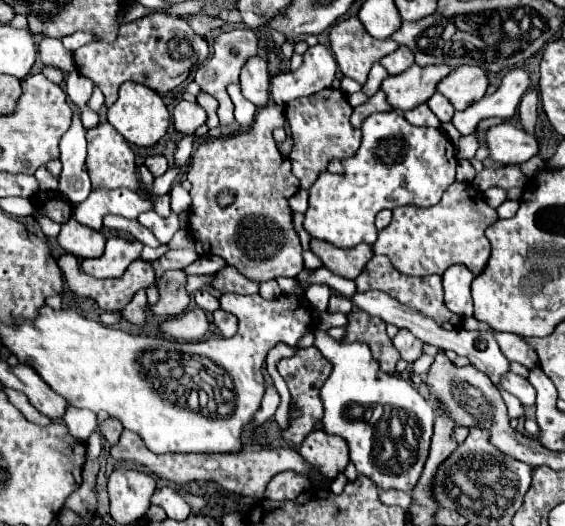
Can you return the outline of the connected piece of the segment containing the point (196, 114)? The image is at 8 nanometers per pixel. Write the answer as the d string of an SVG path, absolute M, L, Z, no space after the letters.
M181 99L173 109L173 125L175 131L181 135L193 135L199 125L203 125L207 119L205 111L199 107L199 103L189 103Z

